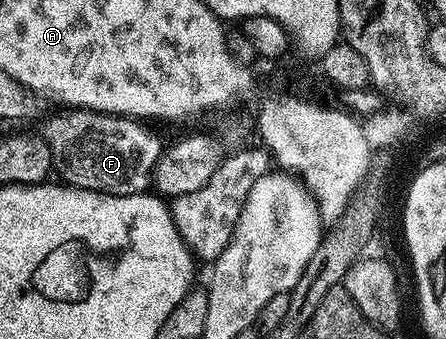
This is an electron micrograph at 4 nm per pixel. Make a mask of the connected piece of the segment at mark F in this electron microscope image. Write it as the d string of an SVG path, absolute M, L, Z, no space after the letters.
M67 108L62 112L63 114L55 114L52 118L47 118L43 122L43 131L41 137L47 143L47 148L51 153L51 164L54 173L59 173L58 181L68 186L76 186L77 188L85 188L86 190L96 190L102 194L142 194L150 191L153 186L153 175L156 173L156 166L159 163L159 158L162 157L165 151L164 143L159 143L159 138L151 130L146 130L142 121L125 118L118 114L104 114L97 110L81 110L78 108Z

